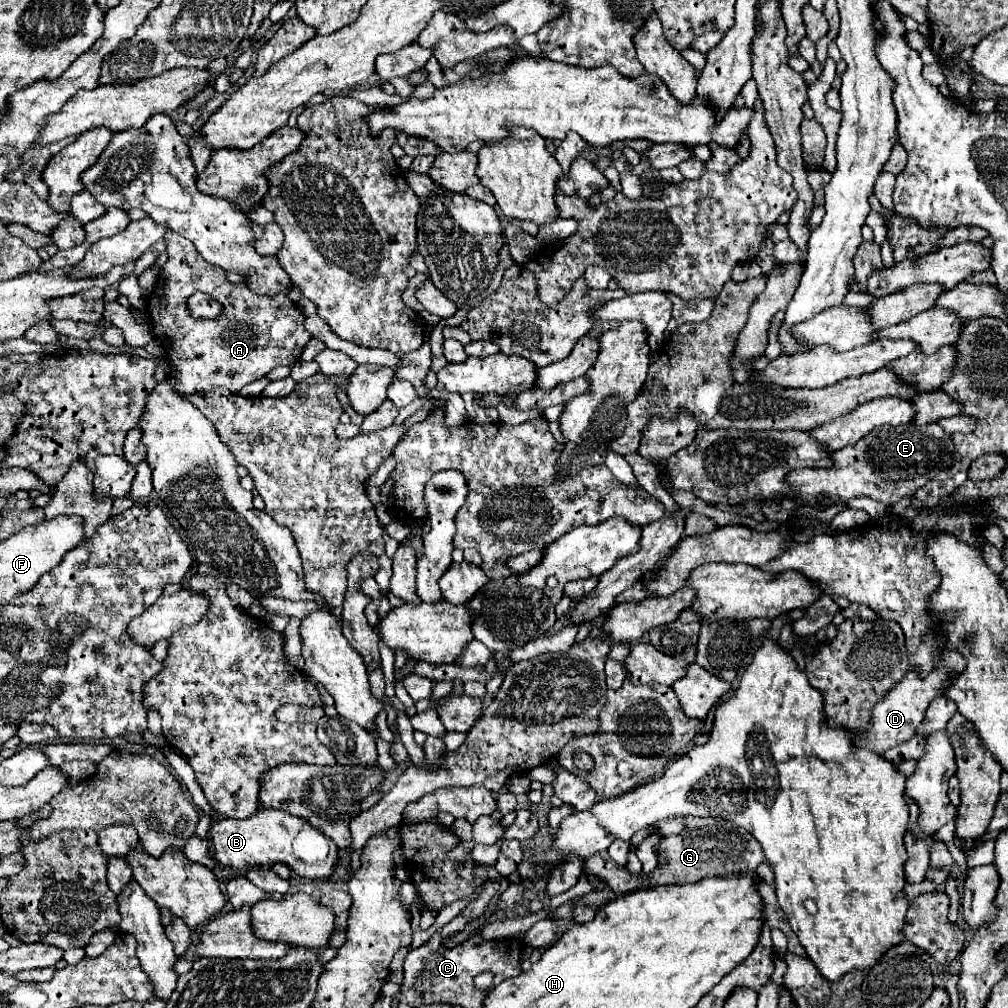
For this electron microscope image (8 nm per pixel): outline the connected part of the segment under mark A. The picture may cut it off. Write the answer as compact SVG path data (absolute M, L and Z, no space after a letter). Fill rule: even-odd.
M166 232L166 252L168 262L162 266L162 272L156 280L152 294L148 296L148 314L154 338L164 348L164 356L170 364L170 382L178 394L194 394L206 388L222 386L230 392L238 392L242 386L266 376L276 366L292 366L300 360L302 348L312 338L304 328L304 316L300 308L288 296L256 296L248 290L246 284L232 284L226 280L226 272L222 268L214 268L214 264L206 264L198 252L194 252L194 244L176 232ZM206 292L212 300L222 304L222 316L214 320L198 320L188 312L186 300L196 294Z

